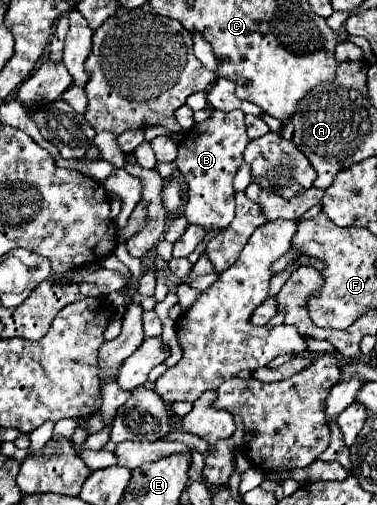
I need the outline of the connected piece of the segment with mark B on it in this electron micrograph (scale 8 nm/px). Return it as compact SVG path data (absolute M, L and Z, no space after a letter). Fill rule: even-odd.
M216 108L210 110L210 118L196 124L184 140L178 144L176 166L188 182L188 202L184 206L184 216L190 224L200 224L208 230L226 228L234 218L234 188L232 180L242 164L242 152L248 144L244 112L220 112Z

